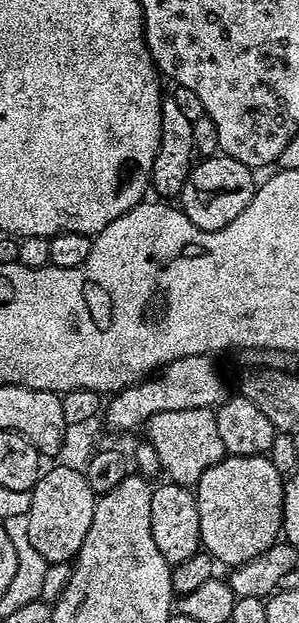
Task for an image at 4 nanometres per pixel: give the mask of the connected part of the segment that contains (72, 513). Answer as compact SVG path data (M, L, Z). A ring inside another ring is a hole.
M72 467L47 468L31 493L28 536L32 546L49 564L71 562L88 535L97 502L97 496L84 473L79 468L76 470Z

